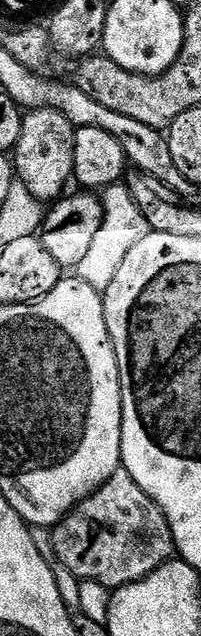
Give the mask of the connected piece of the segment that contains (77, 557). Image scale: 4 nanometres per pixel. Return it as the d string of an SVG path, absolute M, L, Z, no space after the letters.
M126 471L116 472L107 482L92 495L86 497L77 508L73 508L59 524L55 525L52 536L52 548L56 556L81 581L93 580L102 587L115 590L145 580L156 568L160 568L167 560L173 559L174 545L172 531L164 511L130 478Z

